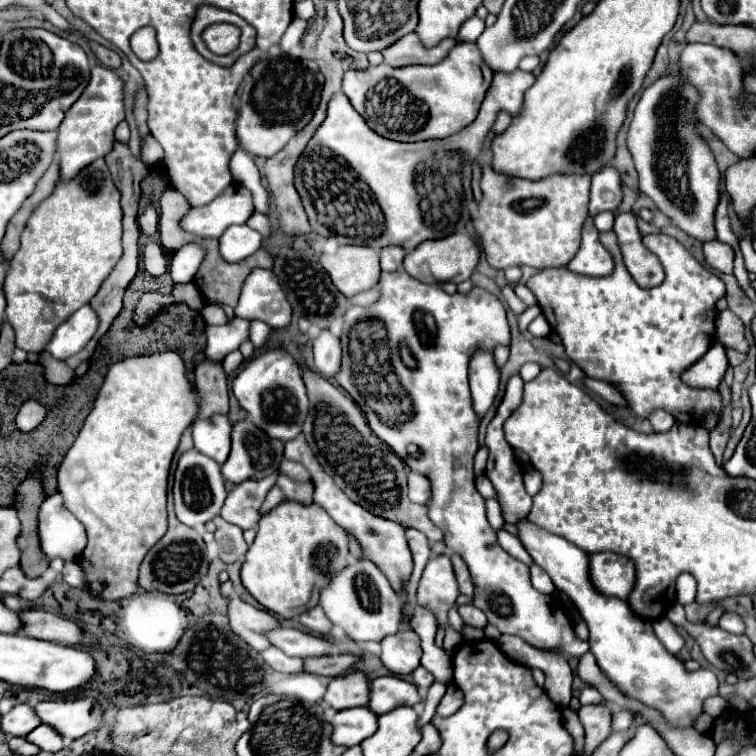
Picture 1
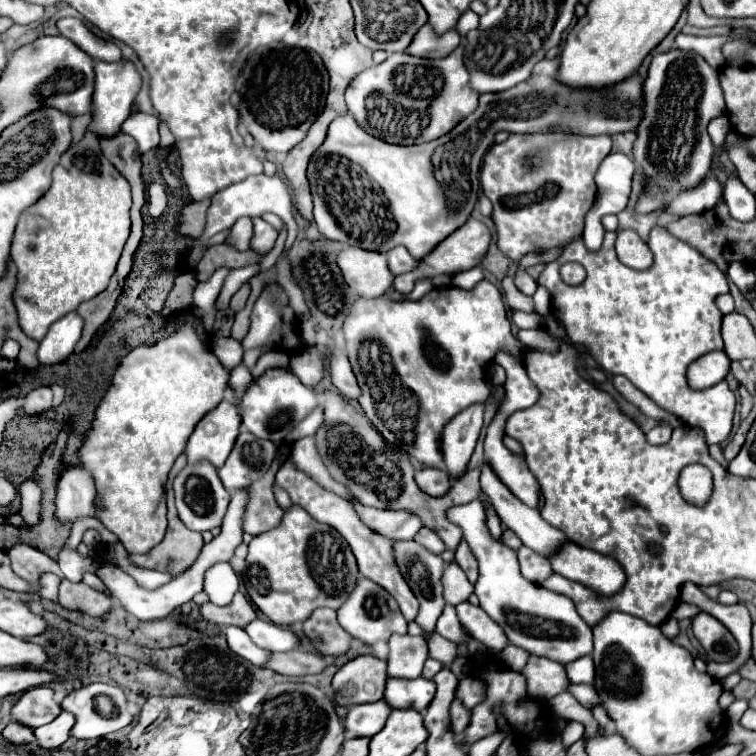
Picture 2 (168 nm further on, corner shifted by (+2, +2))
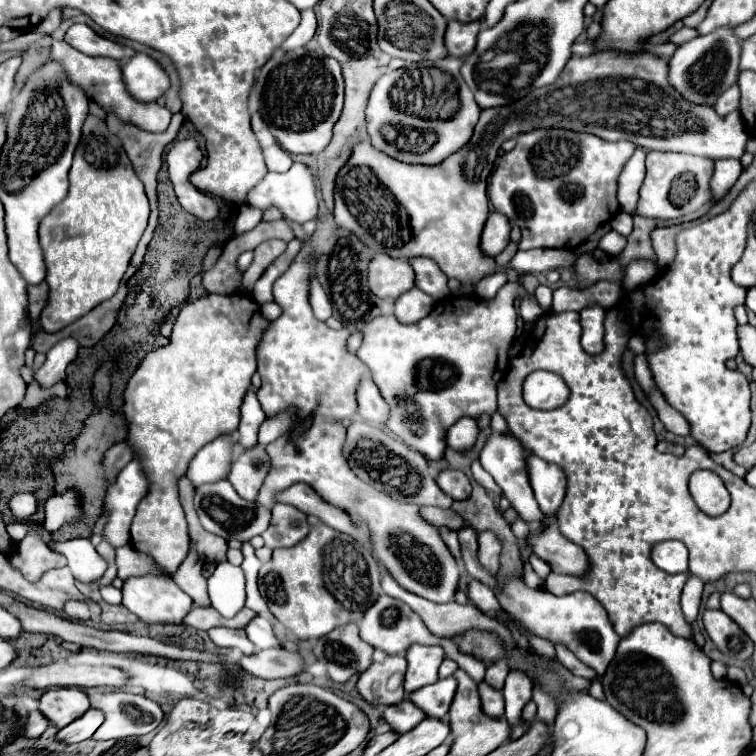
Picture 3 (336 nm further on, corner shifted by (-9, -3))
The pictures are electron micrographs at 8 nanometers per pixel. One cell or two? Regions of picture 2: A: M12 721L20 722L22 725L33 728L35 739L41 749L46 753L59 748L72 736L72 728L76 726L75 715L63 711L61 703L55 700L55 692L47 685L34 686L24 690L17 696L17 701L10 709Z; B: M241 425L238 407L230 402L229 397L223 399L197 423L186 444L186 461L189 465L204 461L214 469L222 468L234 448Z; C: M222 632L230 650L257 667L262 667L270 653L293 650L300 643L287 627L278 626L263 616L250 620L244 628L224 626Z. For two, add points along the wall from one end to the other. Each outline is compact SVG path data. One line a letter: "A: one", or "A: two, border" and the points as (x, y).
A: two, border (63, 711), (48, 722), (34, 731)
B: one
C: two, border (244, 628), (248, 637), (256, 645), (264, 648), (269, 653)

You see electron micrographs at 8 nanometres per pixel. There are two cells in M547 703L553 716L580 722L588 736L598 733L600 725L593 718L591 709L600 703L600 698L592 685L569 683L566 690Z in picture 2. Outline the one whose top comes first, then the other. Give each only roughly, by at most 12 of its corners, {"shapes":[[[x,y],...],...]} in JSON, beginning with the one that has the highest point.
{"shapes":[[[569,683],[564,692],[574,696],[585,708],[600,703],[589,684]],[[563,691],[548,700],[553,716],[580,722],[588,736],[600,725],[592,710]]]}

